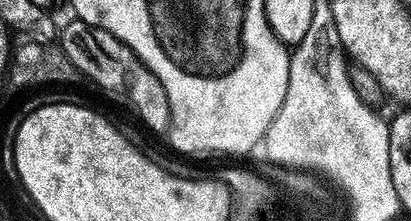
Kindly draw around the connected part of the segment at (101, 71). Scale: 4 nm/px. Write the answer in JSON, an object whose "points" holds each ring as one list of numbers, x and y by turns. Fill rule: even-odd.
{"points":[[73,19,72,24,63,25,58,36,59,47,69,56,70,62,79,70,81,77,93,80,100,88,125,96,136,107,140,120,152,132,167,133,171,123,170,102,162,82,135,54,114,34,101,28,89,28,81,20]]}

